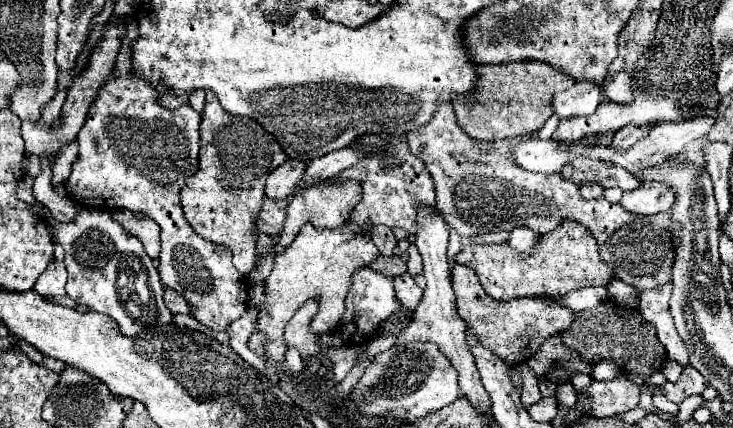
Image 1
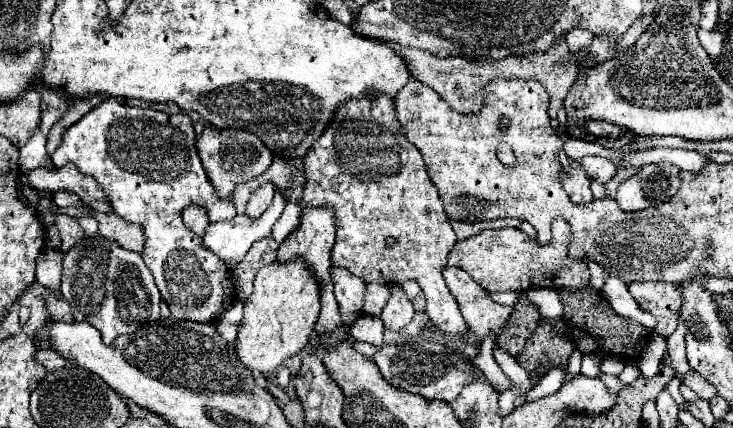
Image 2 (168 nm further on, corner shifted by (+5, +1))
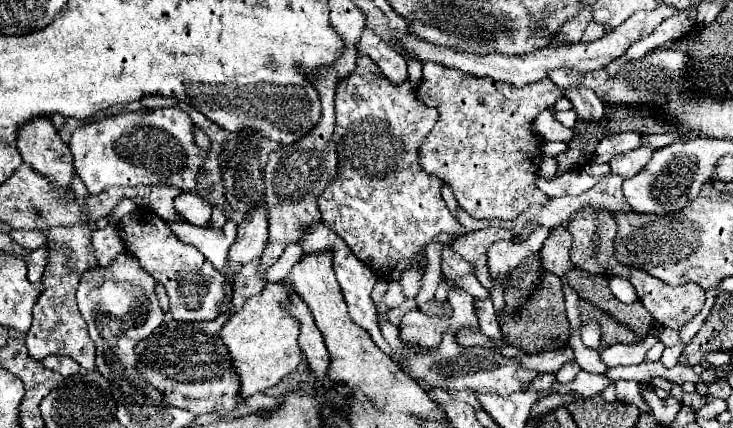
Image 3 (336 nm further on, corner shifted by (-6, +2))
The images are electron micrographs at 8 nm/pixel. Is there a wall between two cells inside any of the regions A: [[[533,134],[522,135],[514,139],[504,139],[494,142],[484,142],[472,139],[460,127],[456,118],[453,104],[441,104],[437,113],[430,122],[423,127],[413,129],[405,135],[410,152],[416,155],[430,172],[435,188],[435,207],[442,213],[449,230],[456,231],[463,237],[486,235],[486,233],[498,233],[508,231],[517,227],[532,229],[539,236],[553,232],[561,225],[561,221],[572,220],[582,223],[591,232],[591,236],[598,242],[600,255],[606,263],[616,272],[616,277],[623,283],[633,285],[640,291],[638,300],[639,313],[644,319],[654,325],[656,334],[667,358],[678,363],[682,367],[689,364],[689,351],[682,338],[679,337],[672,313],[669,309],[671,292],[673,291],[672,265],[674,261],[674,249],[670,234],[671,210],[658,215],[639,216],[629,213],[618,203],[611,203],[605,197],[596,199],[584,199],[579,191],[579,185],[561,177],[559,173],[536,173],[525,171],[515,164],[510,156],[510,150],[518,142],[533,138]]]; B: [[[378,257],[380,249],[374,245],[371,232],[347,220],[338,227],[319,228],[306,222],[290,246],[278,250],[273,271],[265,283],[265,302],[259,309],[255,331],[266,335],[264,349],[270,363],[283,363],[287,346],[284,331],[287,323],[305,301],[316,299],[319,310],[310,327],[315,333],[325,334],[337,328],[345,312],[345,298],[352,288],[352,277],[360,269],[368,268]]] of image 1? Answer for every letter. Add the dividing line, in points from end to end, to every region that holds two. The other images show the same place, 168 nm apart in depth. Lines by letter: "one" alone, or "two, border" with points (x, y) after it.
A: two, border (670, 282), (645, 288), (640, 292)
B: one

